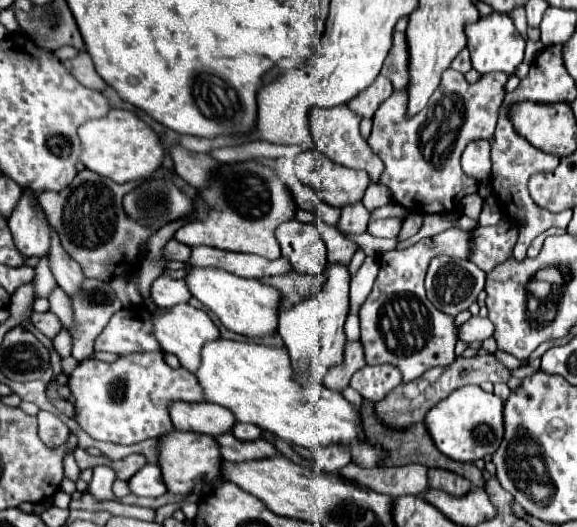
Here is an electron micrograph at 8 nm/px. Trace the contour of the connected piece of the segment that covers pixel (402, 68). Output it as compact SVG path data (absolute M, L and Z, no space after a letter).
M396 31L394 33L394 41L392 41L392 49L390 49L390 57L386 59L386 65L382 67L382 75L388 77L394 85L394 89L400 89L404 85L408 85L408 45L406 45L406 33Z

